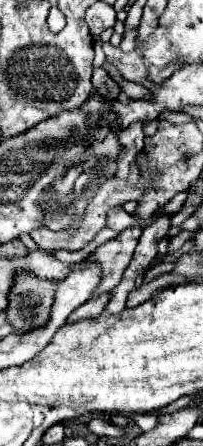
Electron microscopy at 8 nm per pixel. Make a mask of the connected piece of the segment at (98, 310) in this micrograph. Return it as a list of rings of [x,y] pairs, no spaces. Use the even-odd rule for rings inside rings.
[[[99,295],[99,297],[91,297],[87,303],[83,303],[81,307],[77,307],[69,317],[67,317],[67,323],[75,323],[75,321],[81,321],[81,319],[93,319],[97,315],[103,313],[105,305],[109,301],[109,295]]]

